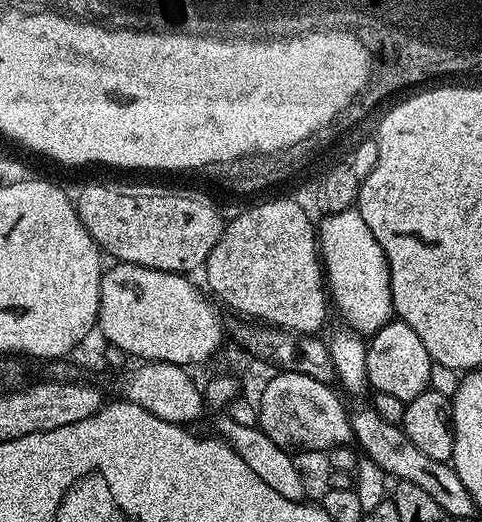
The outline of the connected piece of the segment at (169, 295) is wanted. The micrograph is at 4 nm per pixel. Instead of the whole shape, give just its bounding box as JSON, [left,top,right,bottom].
[97,261,225,368]

